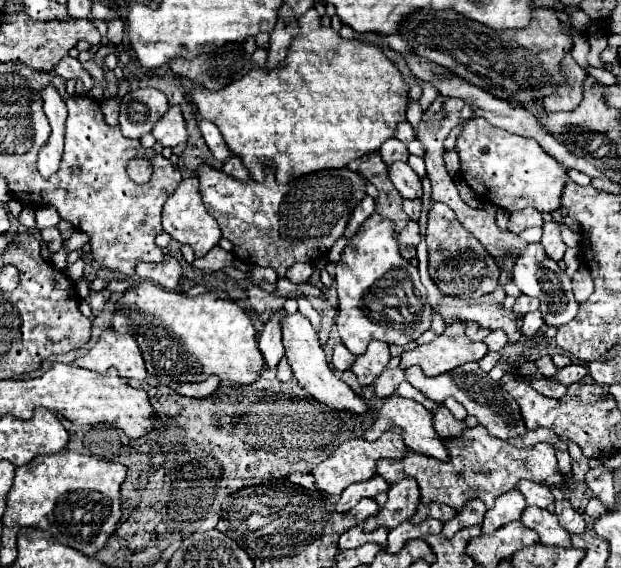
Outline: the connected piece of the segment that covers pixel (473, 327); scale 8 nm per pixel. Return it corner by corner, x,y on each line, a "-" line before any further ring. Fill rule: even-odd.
466,323
466,335
472,339
472,341
482,341
490,331
486,327
480,327
478,323

